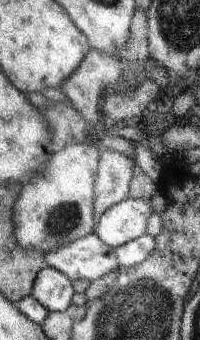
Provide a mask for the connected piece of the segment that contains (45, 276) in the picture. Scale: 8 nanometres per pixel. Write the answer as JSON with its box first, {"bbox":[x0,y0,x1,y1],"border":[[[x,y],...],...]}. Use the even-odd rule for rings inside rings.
{"bbox":[31,266,74,312],"border":[[[45,266],[35,279],[31,296],[49,312],[65,312],[74,294],[72,281],[62,272]]]}

